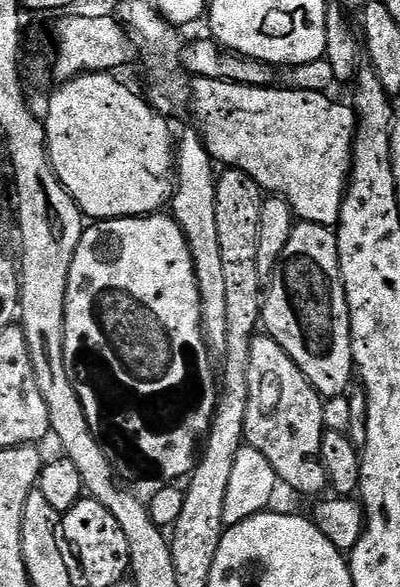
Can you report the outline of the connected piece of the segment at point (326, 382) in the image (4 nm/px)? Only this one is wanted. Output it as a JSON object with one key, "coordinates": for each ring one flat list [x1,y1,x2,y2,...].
{"coordinates":[[296,222,269,282,261,299,261,323,266,334,289,353,297,369,301,369,320,396,342,396,351,387,351,379,353,383,353,364,351,318,339,272,335,231,316,223]]}

